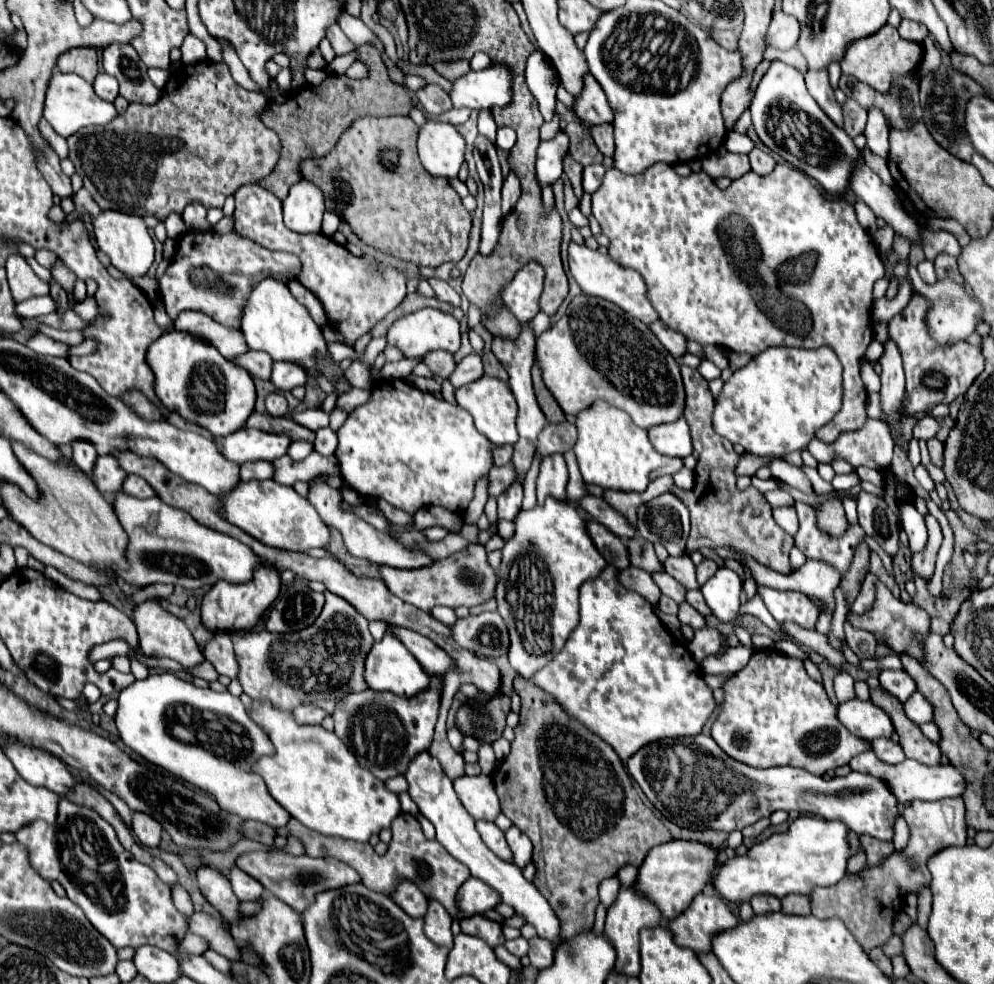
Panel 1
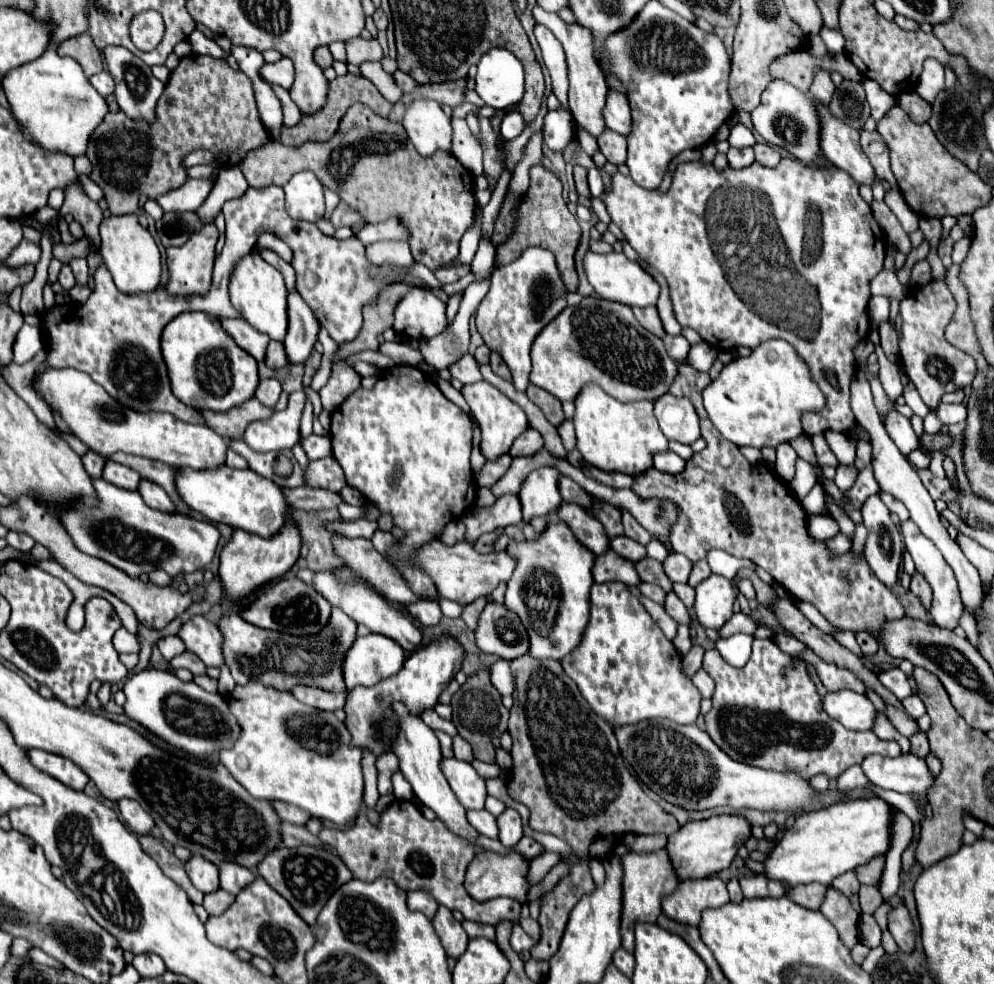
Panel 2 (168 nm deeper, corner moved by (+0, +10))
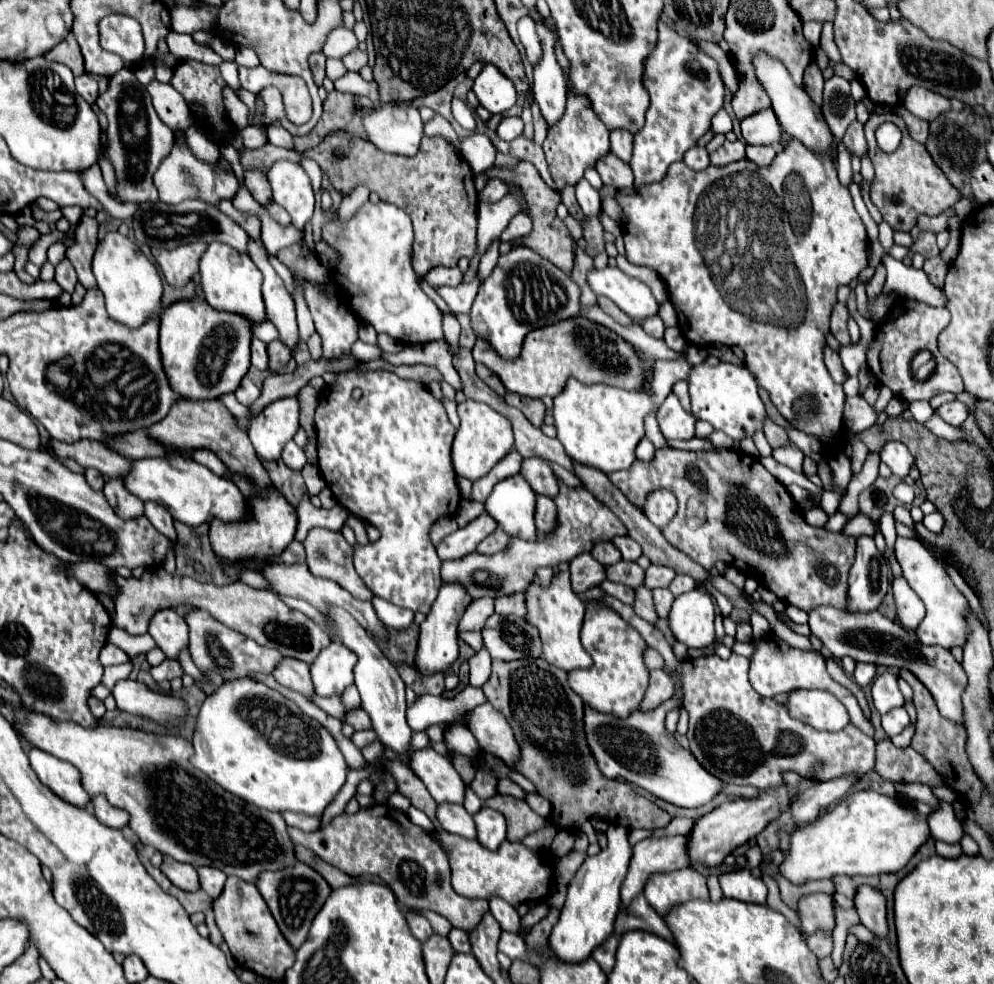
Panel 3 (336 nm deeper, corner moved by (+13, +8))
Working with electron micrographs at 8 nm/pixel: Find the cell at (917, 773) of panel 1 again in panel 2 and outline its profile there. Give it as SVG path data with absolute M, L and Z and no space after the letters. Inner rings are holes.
M909 753L895 759L869 755L861 763L861 769L873 785L897 793L919 793L925 797L925 789L929 789L929 785L935 781L927 769L927 763Z

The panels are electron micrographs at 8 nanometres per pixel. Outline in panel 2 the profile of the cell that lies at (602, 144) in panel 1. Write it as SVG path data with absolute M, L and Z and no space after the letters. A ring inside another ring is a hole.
M607 129L597 141L599 141L601 153L605 155L605 159L609 163L613 163L615 167L625 165L625 161L627 161L627 139L625 137L611 133L611 129Z

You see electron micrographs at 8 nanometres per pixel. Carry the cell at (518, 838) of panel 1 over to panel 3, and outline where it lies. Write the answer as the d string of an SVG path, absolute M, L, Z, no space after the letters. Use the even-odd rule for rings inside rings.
M482 807L474 815L474 823L478 829L478 841L486 849L496 851L506 841L506 819L504 819L504 815L500 815L500 811Z

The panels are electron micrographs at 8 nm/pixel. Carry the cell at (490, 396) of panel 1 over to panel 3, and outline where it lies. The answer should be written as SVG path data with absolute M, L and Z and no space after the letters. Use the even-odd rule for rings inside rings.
M474 399L458 403L458 415L460 415L460 427L456 431L452 445L452 463L456 475L476 481L484 477L514 447L512 425L508 423L508 419L504 419L504 415L492 411L492 407L488 407L486 403L476 403Z

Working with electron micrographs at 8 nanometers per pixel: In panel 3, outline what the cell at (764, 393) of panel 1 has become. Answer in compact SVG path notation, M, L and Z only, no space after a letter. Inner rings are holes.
M732 363L696 365L688 377L688 385L694 415L702 421L708 421L716 431L726 433L736 443L740 443L746 437L754 437L756 431L764 429L764 421L768 417L766 407L758 395L756 377L752 377L752 371L748 371L746 365L742 367Z

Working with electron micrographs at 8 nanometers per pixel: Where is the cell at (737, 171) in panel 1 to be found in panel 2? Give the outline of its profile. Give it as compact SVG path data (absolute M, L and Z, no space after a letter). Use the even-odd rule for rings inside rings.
M731 147L729 153L727 153L727 159L729 159L729 165L731 167L749 167L753 161L755 161L755 155L753 155L753 147L743 147L743 149L735 149Z

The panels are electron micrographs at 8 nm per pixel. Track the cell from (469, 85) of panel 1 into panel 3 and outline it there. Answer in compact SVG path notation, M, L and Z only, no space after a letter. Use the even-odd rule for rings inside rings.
M492 63L484 65L480 75L474 79L472 91L476 93L480 105L490 113L502 115L516 103L516 89L512 87L512 81Z

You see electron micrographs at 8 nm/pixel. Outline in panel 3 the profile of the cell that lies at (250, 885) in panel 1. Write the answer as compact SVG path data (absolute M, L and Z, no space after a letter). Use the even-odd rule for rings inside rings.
M200 867L198 869L198 877L200 877L200 887L212 895L212 899L216 899L222 889L224 889L224 883L226 883L226 875L224 871L220 869L214 869L214 867Z

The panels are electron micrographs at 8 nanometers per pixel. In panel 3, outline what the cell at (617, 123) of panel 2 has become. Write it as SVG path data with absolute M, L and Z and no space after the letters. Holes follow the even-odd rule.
M624 129L610 131L610 147L614 155L618 155L622 161L628 161L632 155L632 133Z

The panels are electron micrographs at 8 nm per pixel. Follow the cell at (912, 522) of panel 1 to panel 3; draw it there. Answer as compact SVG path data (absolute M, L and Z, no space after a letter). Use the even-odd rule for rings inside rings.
M898 537L894 553L896 553L896 559L898 559L900 567L902 567L904 579L908 581L908 585L916 591L916 595L926 605L926 617L922 619L922 623L916 629L916 635L918 635L920 643L924 643L924 645L942 645L946 649L950 649L954 645L964 645L964 639L966 639L964 613L966 613L968 601L956 589L950 575L946 573L946 569L916 539Z

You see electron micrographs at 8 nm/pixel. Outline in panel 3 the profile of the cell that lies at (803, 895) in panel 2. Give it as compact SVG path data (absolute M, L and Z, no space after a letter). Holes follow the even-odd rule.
M808 893L798 899L796 915L800 919L806 935L816 929L834 929L834 911L832 911L832 895L826 893Z

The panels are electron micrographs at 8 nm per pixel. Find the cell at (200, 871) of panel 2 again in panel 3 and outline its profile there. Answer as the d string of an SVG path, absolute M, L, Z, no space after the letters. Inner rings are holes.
M164 857L164 863L160 865L162 873L182 891L198 891L200 883L198 883L198 873L190 863L180 863L172 857Z

